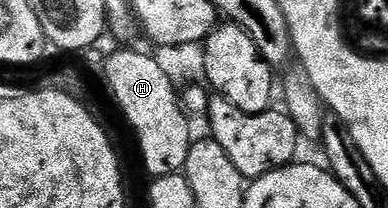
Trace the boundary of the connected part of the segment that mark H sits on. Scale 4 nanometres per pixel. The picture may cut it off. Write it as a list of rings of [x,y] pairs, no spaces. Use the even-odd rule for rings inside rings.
[[[119,47],[104,63],[103,73],[107,76],[107,85],[111,88],[124,119],[131,124],[131,129],[139,140],[139,153],[143,156],[144,167],[151,172],[150,176],[157,178],[178,173],[189,159],[193,134],[177,85],[165,75],[150,52],[138,53],[135,49],[127,48],[131,47]]]

